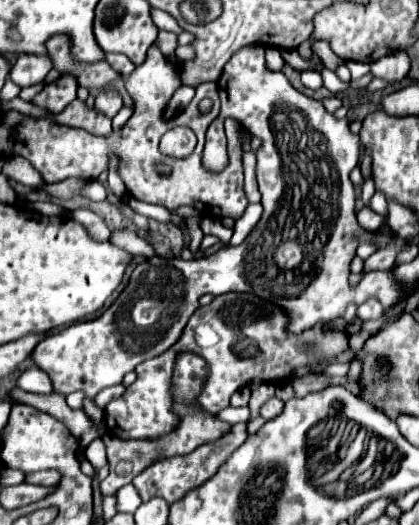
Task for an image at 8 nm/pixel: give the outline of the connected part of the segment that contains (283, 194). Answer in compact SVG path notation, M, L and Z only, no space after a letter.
M259 43L242 47L238 53L234 53L234 57L230 57L230 61L224 65L224 71L218 79L218 89L222 99L220 117L232 117L240 121L252 135L262 139L262 147L256 151L256 157L258 157L256 177L262 193L264 215L260 223L254 227L254 231L248 235L248 239L238 247L228 245L226 249L198 261L156 255L144 263L138 263L132 271L130 285L122 291L122 295L114 301L114 305L104 311L104 315L100 315L94 321L74 323L70 327L56 329L50 337L40 341L30 353L30 361L48 373L56 393L64 397L74 391L86 393L84 411L94 423L100 423L104 419L104 413L92 405L94 395L106 387L118 385L122 377L134 371L138 363L158 357L166 349L170 349L178 341L178 337L182 337L182 329L186 327L186 321L190 321L190 317L198 309L198 299L206 293L224 295L230 291L238 291L238 293L254 293L262 299L268 299L280 305L288 313L292 333L310 329L318 321L332 323L340 319L350 301L356 301L360 305L368 297L378 297L384 307L391 307L402 296L400 284L390 271L375 271L373 275L390 273L394 279L394 287L398 287L396 291L378 291L378 295L364 295L362 291L350 289L348 275L350 275L350 263L356 255L356 247L362 241L374 241L378 249L384 249L390 243L390 237L382 237L382 233L376 233L376 231L366 231L356 221L344 221L344 223L336 221L336 219L356 219L356 211L354 211L356 203L354 203L354 187L350 181L350 171L360 161L360 151L358 151L360 137L348 129L348 123L344 119L336 119L332 113L328 113L322 101L310 99L300 91L296 91L282 71L270 71L266 67L264 48Z

